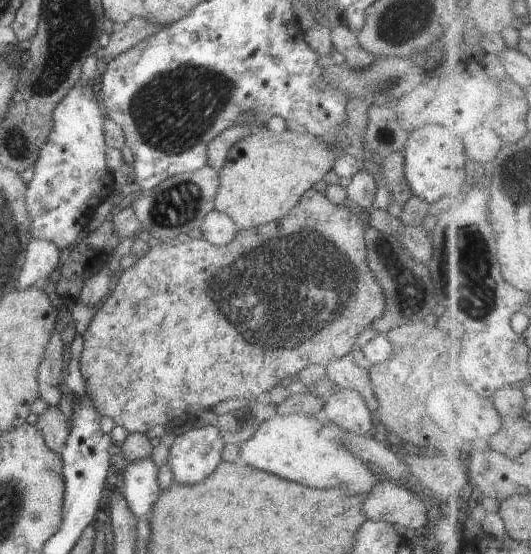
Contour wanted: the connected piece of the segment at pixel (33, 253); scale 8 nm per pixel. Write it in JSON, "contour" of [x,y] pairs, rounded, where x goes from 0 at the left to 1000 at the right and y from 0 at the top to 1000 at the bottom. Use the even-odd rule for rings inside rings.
{"contour":[[[56,433],[34,504],[36,518],[32,523],[77,516],[87,504],[96,502],[107,480],[111,480],[113,455],[104,448],[100,437]]]}

